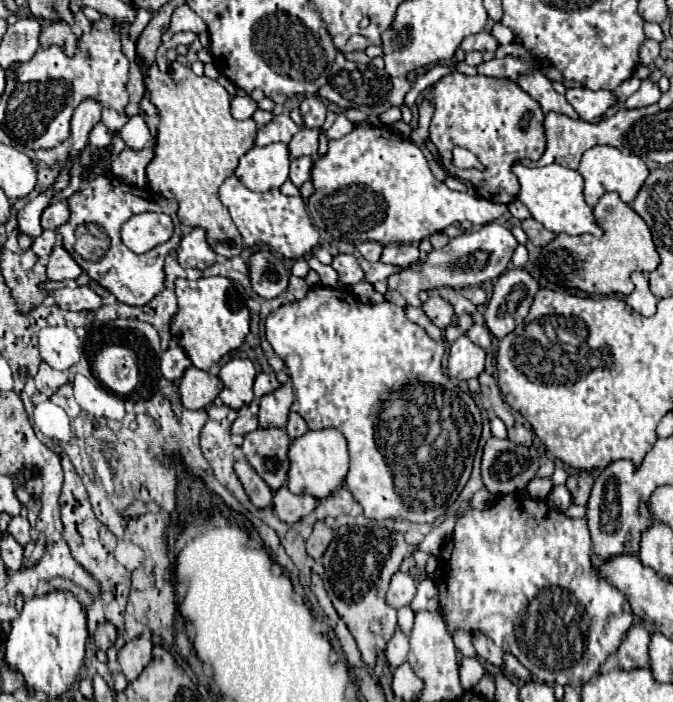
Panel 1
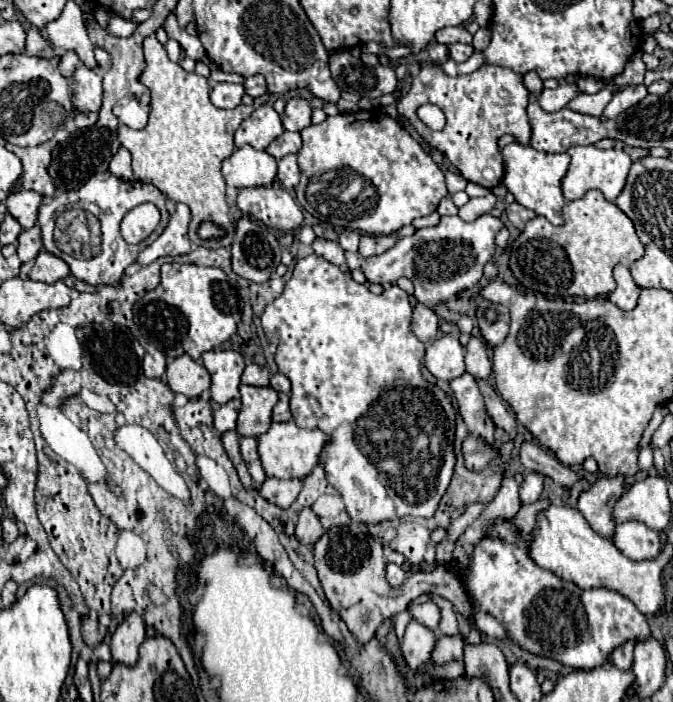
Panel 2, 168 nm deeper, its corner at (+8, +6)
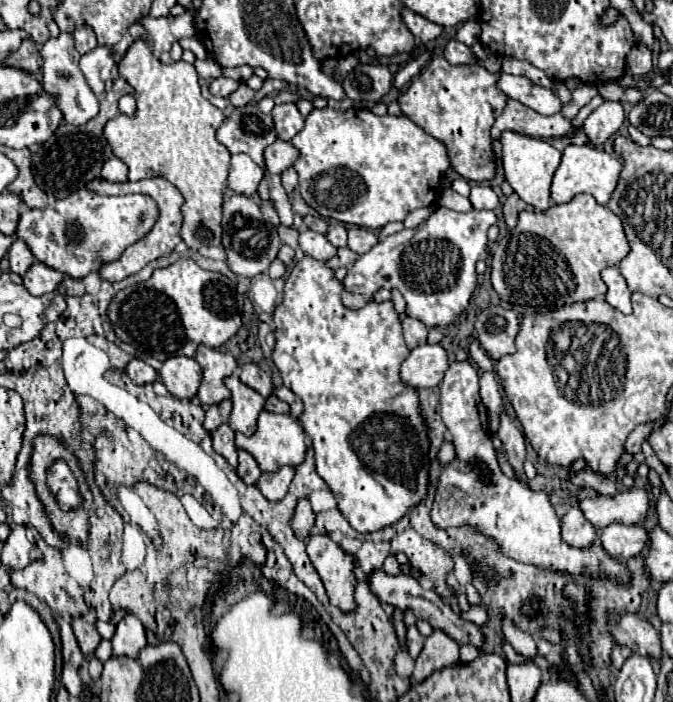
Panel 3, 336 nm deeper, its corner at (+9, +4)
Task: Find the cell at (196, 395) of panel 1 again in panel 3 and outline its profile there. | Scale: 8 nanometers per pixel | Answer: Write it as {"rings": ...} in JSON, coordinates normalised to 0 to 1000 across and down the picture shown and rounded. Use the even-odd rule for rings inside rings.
{"rings":[[[254,509],[242,517],[236,534],[257,566],[284,568],[299,548],[302,528],[287,509]]]}

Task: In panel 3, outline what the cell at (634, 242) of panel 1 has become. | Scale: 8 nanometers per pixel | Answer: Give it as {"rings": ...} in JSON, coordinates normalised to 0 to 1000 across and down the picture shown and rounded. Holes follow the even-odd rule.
{"rings":[[[875,275],[854,278],[845,289],[813,301],[774,301],[765,329],[747,338],[730,369],[730,406],[744,429],[771,437],[848,434],[902,417],[893,383],[917,377],[935,360],[935,346],[920,309],[893,295]]]}

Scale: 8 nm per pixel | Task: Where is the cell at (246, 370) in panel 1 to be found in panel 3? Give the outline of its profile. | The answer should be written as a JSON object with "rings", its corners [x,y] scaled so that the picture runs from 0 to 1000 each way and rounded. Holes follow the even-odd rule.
{"rings":[[[296,491],[293,503],[290,503],[290,514],[302,523],[302,543],[293,557],[299,577],[311,580],[331,568],[340,568],[343,560],[334,551],[331,540],[340,537],[352,523],[352,514],[346,511],[346,506]]]}

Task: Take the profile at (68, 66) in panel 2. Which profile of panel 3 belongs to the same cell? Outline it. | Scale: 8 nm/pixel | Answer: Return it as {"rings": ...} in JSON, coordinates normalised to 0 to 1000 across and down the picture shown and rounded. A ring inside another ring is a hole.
{"rings":[[[88,47],[88,53],[76,53],[61,67],[61,101],[64,101],[64,127],[67,132],[82,144],[82,150],[91,155],[97,175],[105,178],[126,178],[132,170],[138,170],[147,158],[147,141],[129,121],[129,113],[123,110],[117,98],[117,75],[108,64],[105,47]]]}

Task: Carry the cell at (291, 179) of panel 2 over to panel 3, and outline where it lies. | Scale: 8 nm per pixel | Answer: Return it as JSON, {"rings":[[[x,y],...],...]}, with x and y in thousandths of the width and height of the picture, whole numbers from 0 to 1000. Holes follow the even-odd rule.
{"rings":[[[435,238],[423,241],[423,244],[418,246],[418,258],[421,258],[423,272],[426,272],[426,275],[432,275],[432,272],[441,266],[441,246],[438,246],[438,241],[435,241]]]}

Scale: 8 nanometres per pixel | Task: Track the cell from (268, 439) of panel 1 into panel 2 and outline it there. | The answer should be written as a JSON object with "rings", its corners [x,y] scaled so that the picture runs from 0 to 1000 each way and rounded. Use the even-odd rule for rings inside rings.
{"rings":[[[357,623],[357,642],[360,642],[360,651],[368,662],[368,671],[377,682],[377,688],[389,691],[395,682],[395,674],[389,668],[386,648],[383,648],[383,625],[380,623]]]}

